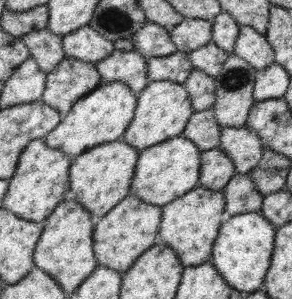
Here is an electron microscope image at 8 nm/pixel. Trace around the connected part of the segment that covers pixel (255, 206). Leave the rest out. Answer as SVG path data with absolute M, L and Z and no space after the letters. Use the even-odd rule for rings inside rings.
M235 174L222 192L225 197L225 215L228 218L244 212L259 212L264 199L249 174Z

